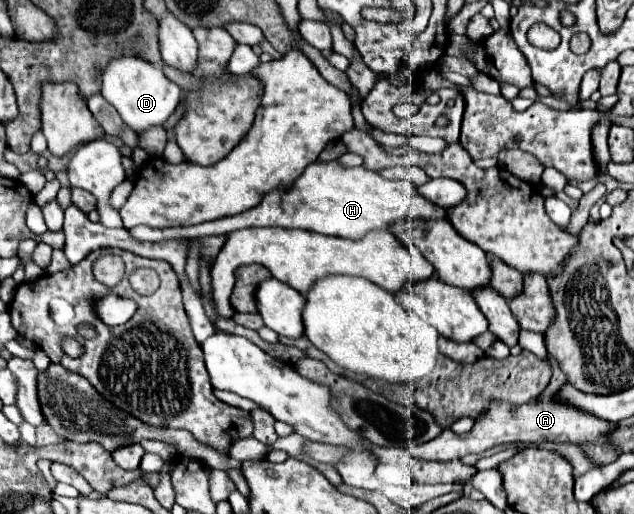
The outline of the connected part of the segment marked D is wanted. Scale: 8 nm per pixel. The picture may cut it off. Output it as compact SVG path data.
M120 57L110 61L102 73L102 97L114 105L134 133L144 133L150 127L164 127L182 99L182 89L172 83L160 67L140 57Z

